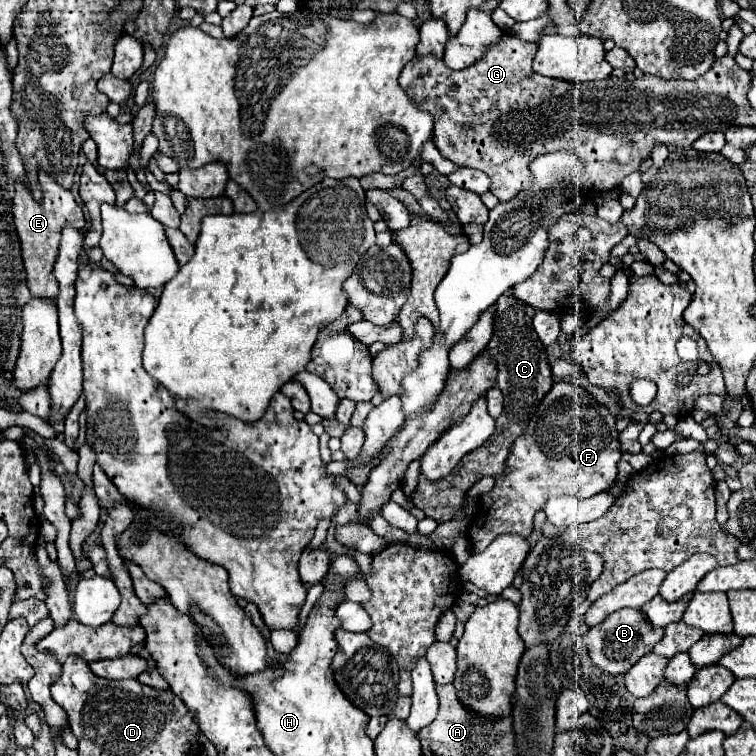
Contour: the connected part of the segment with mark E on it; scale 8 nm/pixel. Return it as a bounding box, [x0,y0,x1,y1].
[14,171,86,301]

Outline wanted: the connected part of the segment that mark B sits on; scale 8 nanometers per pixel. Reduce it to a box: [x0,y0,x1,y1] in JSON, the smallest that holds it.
[584,609,664,675]

